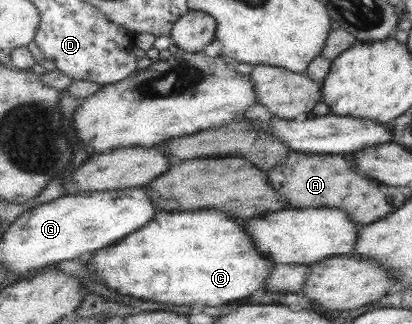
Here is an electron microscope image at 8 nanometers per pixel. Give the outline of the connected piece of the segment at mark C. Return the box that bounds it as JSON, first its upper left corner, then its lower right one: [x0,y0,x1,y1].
[85,208,273,307]

